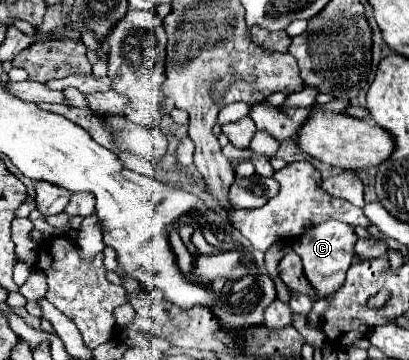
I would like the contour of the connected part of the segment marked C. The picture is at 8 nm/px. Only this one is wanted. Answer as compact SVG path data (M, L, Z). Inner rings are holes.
M327 221L327 223L319 223L319 227L311 227L311 229L303 231L303 235L293 243L293 251L303 261L305 277L315 287L319 297L327 297L343 285L345 273L355 259L353 247L355 247L357 239L359 239L357 233L353 231L353 227L347 227L347 223Z

